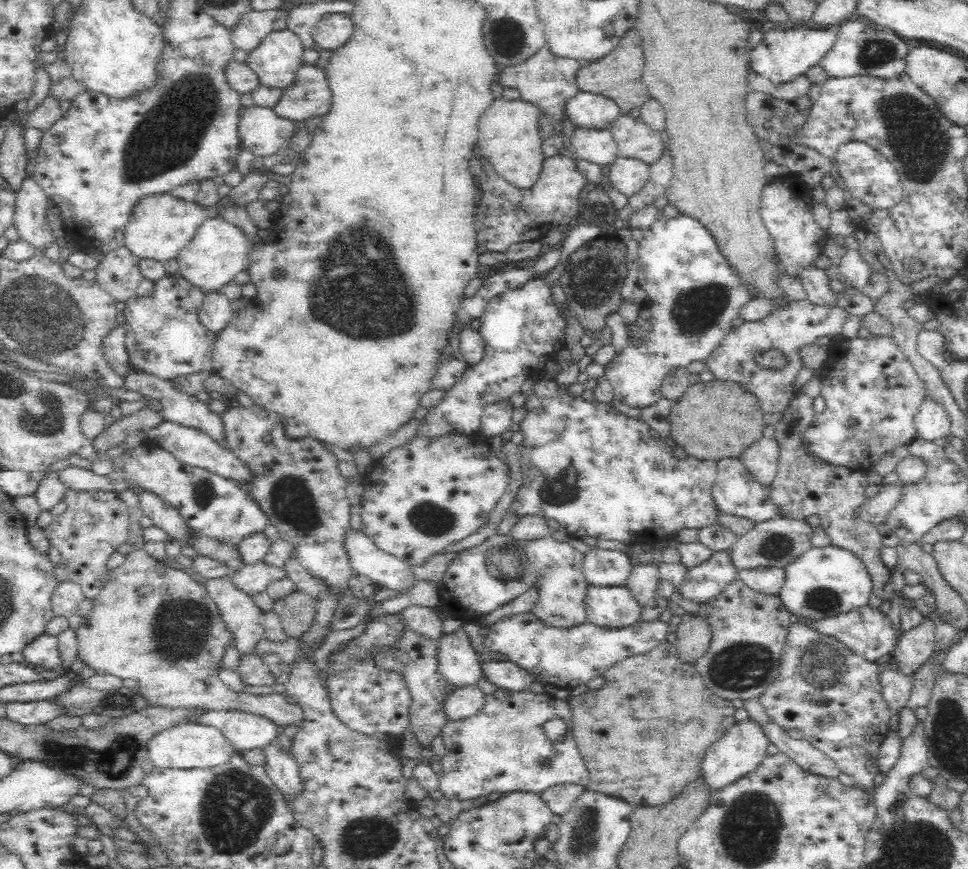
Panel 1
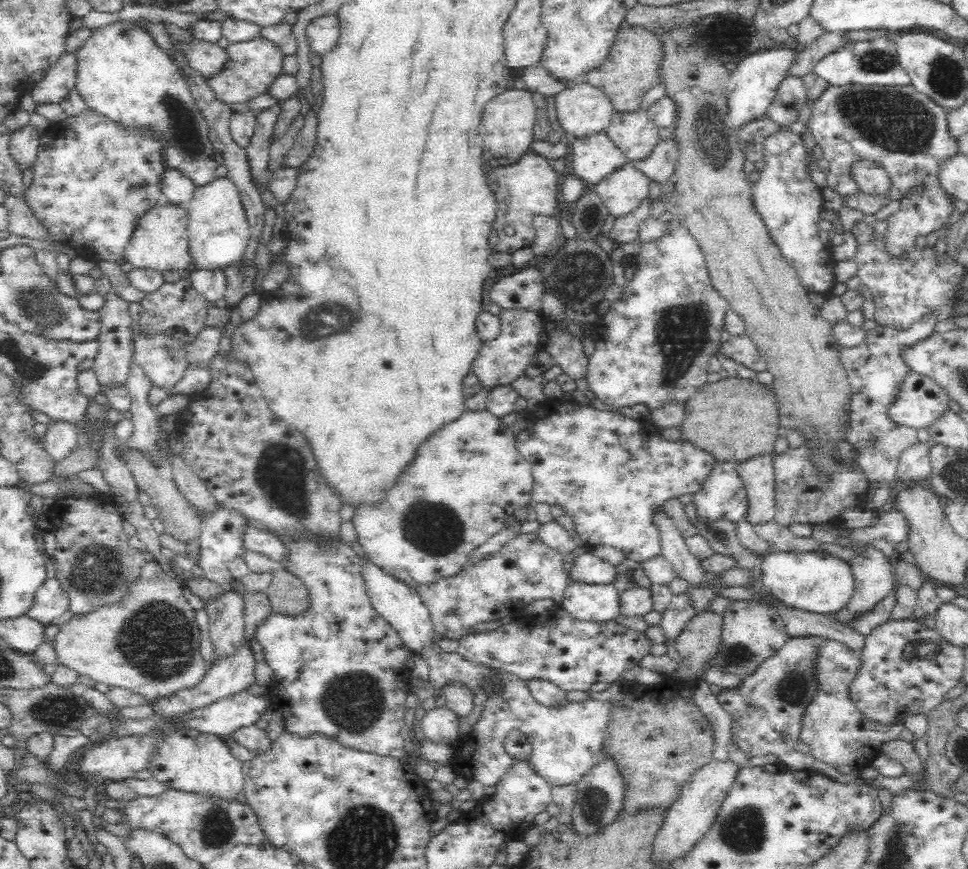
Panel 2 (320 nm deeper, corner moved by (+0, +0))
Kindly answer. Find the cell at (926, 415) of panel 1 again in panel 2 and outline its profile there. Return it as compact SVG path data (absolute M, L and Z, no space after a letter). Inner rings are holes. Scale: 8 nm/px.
M912 371L904 378L901 392L890 408L892 421L915 431L930 426L950 411L950 398L941 386L926 375Z

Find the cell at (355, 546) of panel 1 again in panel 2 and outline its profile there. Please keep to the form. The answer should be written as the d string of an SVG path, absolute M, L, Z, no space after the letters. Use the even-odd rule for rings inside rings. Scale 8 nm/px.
M366 553L364 556L359 556L359 561L361 562L361 575L365 580L366 592L374 605L374 609L398 631L404 645L414 652L414 655L417 655L417 652L430 641L434 643L433 634L435 632L432 630L430 611L420 600L417 587L410 586L402 579L383 571Z

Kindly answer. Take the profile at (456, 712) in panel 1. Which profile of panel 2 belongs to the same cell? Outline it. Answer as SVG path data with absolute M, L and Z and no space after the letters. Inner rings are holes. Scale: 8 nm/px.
M446 705L427 710L420 722L420 737L428 738L436 744L451 745L458 738L458 713Z

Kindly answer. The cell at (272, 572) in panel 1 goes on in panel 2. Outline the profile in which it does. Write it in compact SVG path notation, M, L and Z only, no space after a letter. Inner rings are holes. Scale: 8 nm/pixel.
M230 590L212 597L205 604L210 625L210 641L216 645L216 657L225 657L238 648L245 638L244 597Z

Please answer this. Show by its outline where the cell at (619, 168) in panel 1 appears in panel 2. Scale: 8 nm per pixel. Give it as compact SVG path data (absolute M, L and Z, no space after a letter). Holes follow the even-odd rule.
M626 161L597 182L592 190L602 197L608 214L618 218L633 211L646 199L650 182L648 176L632 161Z

